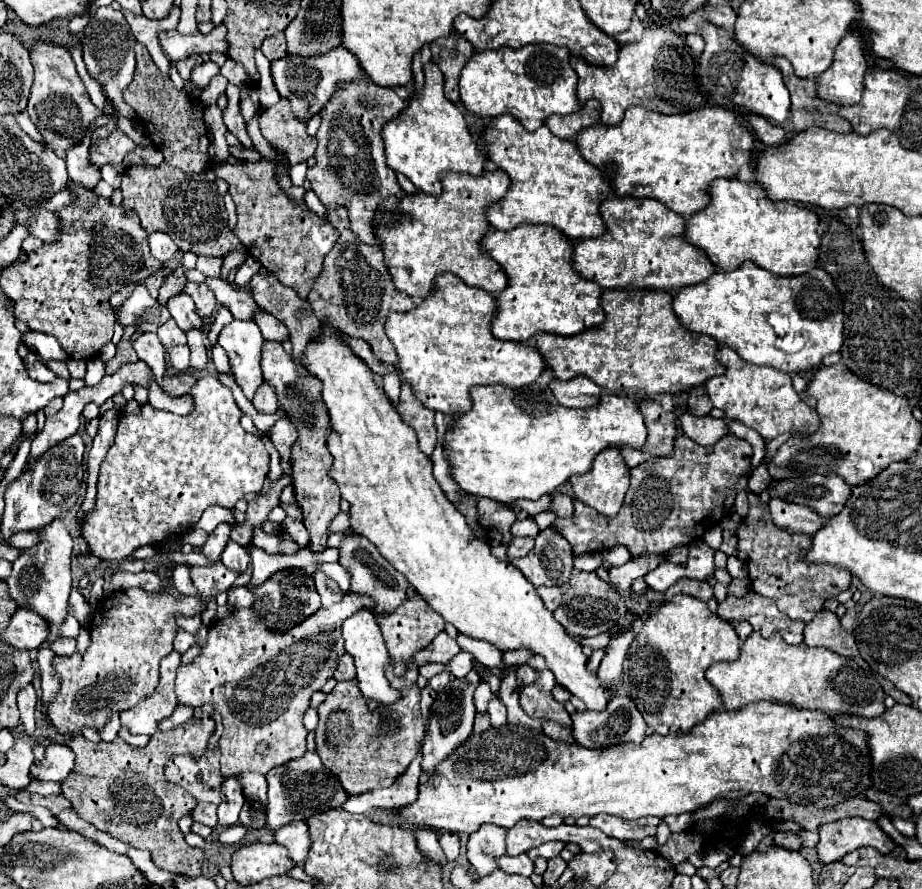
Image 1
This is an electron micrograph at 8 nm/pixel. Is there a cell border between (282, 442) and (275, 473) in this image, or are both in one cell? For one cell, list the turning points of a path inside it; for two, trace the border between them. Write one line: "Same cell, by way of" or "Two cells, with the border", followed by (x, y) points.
Two cells, with the border (268, 434), (272, 444), (274, 444), (274, 448), (280, 454), (280, 466), (282, 466), (284, 473)

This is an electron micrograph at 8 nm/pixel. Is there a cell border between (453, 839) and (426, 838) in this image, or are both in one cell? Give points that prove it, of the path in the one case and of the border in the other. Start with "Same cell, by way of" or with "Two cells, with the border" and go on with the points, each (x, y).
Two cells, with the border (440, 834), (439, 843), (442, 847), (442, 850), (444, 851), (446, 864)

